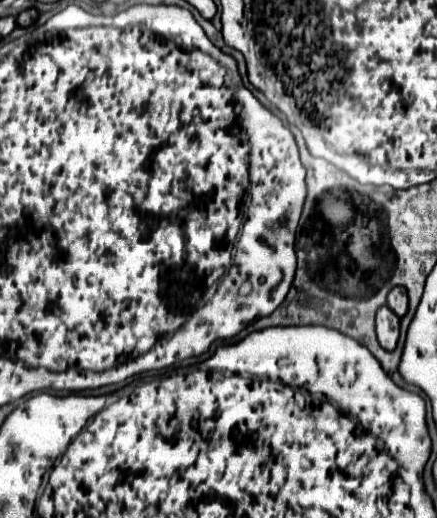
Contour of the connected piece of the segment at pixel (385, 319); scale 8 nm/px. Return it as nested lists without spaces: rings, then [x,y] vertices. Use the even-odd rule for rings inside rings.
[[[380,307],[378,309],[376,333],[378,333],[380,345],[386,351],[394,351],[394,347],[398,343],[398,335],[400,335],[400,319],[388,307]]]

